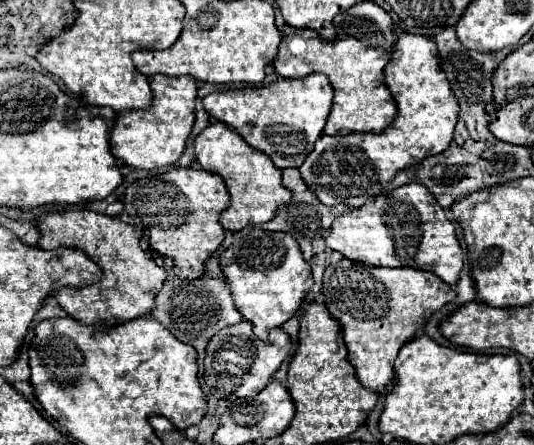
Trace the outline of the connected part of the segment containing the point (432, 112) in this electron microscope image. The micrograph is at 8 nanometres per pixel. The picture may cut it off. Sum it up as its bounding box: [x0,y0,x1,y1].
[299,35,459,209]

